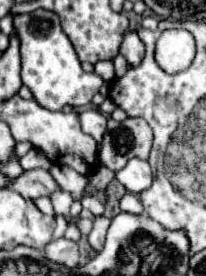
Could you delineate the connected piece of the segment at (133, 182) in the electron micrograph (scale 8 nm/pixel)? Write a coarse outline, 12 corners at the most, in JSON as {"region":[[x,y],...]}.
{"region":[[131,159],[115,173],[131,193],[151,185],[151,167],[143,159]]}

